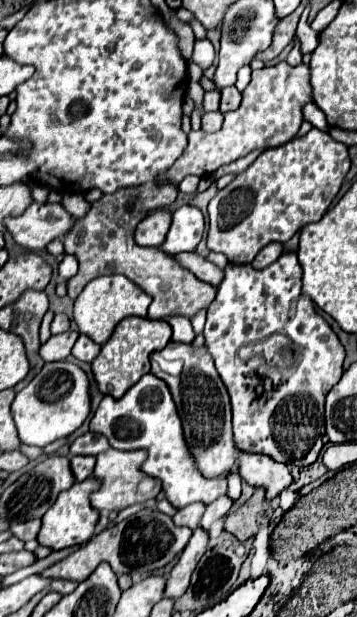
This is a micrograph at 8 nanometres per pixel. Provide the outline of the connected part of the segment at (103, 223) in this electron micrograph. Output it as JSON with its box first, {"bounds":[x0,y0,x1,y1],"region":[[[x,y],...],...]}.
{"bounds":[65,184,215,318],"region":[[[141,184],[137,188],[121,188],[115,194],[103,194],[101,200],[91,204],[91,210],[75,220],[73,228],[65,234],[65,254],[73,254],[79,260],[79,272],[69,280],[69,298],[77,298],[81,290],[99,276],[123,274],[145,292],[151,294],[153,302],[149,306],[149,318],[163,318],[183,314],[191,318],[201,308],[207,308],[213,302],[215,288],[199,282],[187,268],[177,264],[171,256],[165,256],[159,248],[141,248],[133,240],[135,226],[149,214],[153,208],[171,206],[177,198],[175,184]]]}

